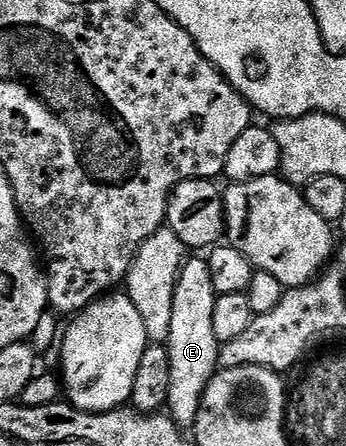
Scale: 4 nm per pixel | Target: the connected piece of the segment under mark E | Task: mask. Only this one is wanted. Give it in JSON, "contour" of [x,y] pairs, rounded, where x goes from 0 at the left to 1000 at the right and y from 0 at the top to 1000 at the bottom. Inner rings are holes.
{"contour":[[[535,578],[503,639],[503,684],[491,693],[491,747],[480,771],[491,791],[491,881],[480,922],[523,962],[564,960],[584,890],[636,821],[642,771],[630,756],[618,756],[624,666],[618,630],[607,630],[598,578]]]}

